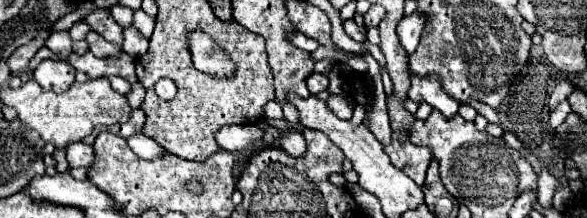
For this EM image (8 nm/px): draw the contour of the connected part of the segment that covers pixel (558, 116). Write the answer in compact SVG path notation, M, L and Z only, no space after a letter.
M563 100L557 108L553 108L553 112L551 112L551 126L553 128L557 128L565 118L567 118L567 114L571 112L571 106L569 106L569 100Z

